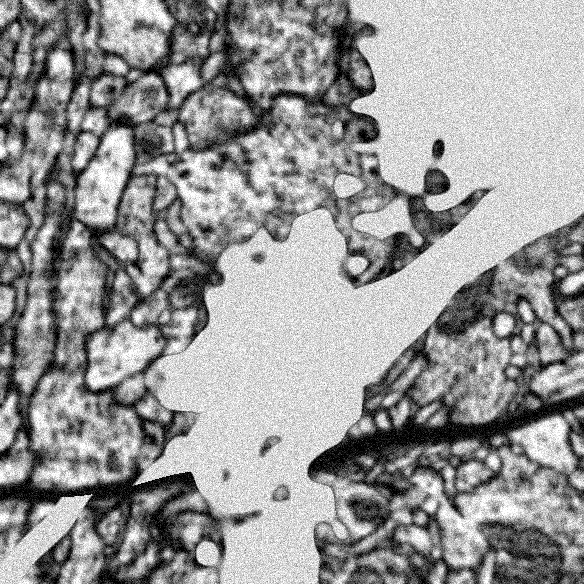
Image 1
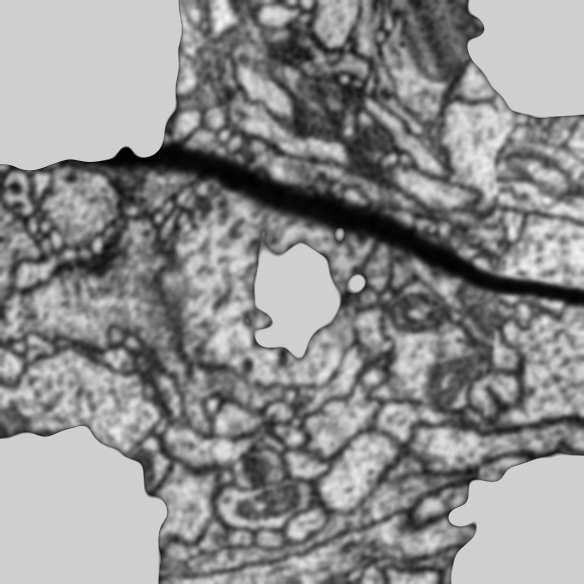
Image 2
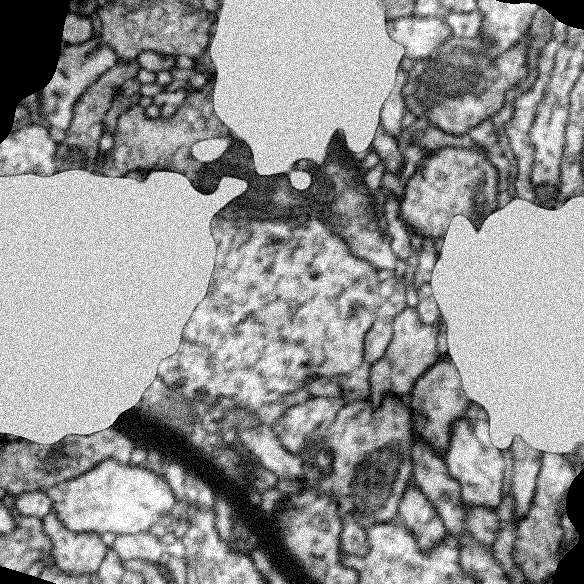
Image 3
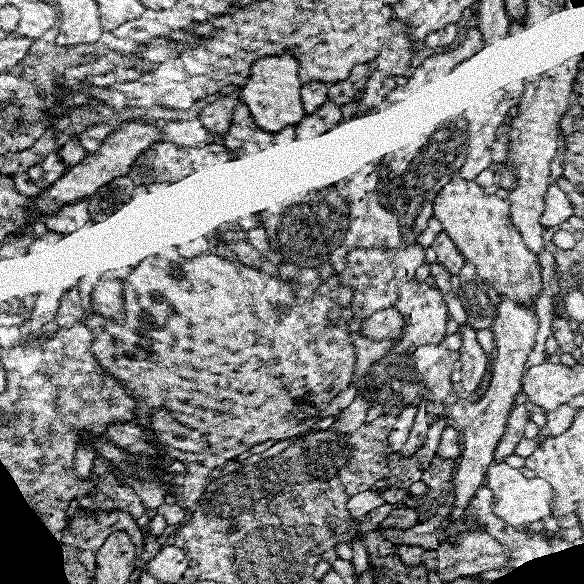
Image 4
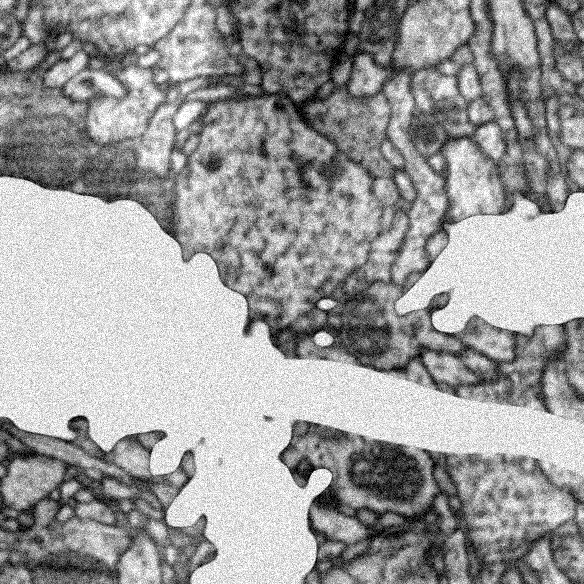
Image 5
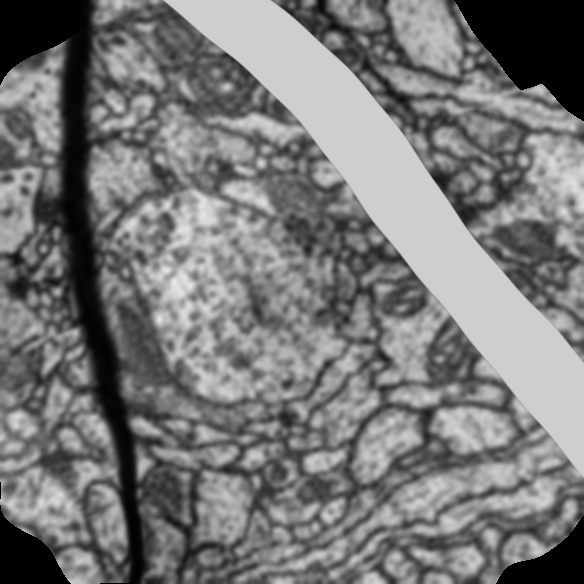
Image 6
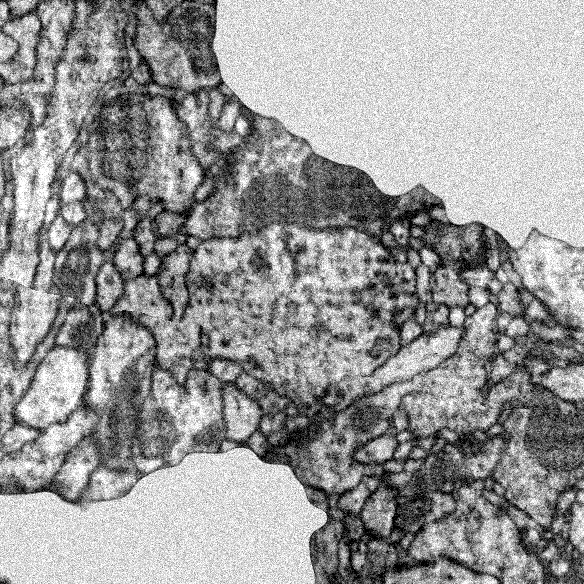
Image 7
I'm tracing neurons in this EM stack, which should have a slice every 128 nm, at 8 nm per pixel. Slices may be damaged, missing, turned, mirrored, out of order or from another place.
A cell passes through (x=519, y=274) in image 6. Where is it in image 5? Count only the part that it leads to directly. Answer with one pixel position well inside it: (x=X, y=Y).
(x=387, y=326)

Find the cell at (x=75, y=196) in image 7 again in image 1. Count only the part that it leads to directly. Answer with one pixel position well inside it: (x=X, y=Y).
(x=107, y=89)

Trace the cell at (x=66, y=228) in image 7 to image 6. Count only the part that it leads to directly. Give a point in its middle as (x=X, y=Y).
(x=331, y=512)

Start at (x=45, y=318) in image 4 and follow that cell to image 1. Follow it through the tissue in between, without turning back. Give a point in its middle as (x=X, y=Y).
(x=181, y=82)

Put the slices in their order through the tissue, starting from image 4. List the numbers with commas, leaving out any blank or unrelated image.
4, 1, 5, 2, 6, 3, 7

